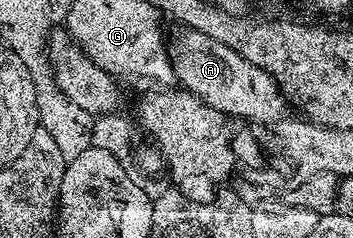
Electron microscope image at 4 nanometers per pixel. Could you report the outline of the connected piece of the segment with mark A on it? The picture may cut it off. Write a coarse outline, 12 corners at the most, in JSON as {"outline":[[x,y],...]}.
{"outline":[[179,29],[174,78],[223,115],[267,123],[289,103],[228,45]]}

